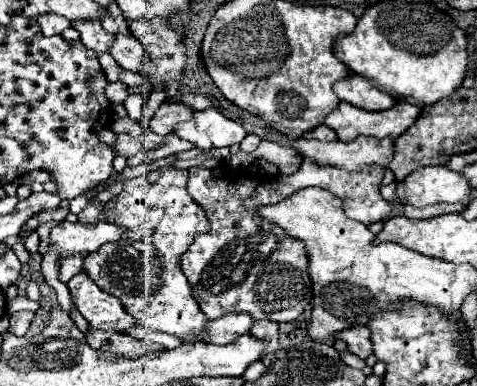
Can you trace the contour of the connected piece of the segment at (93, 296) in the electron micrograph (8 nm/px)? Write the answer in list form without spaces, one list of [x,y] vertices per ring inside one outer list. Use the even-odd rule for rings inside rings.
[[[77,273],[67,283],[67,289],[71,293],[73,305],[91,327],[119,333],[135,325],[135,321],[123,313],[123,307],[115,301],[115,297],[103,293],[85,273]]]

